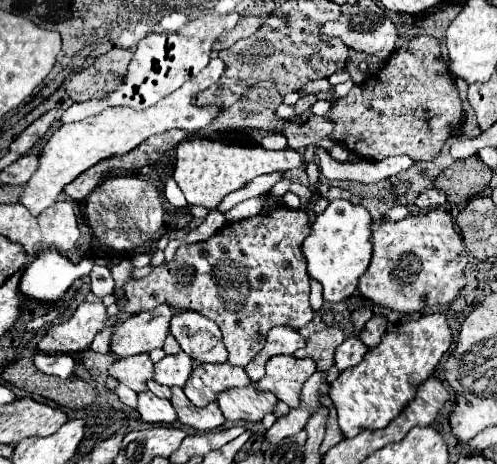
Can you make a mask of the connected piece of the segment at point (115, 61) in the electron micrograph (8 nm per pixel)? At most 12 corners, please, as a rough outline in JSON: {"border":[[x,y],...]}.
{"border":[[113,49],[73,75],[73,101],[105,97],[127,73],[131,49]]}

